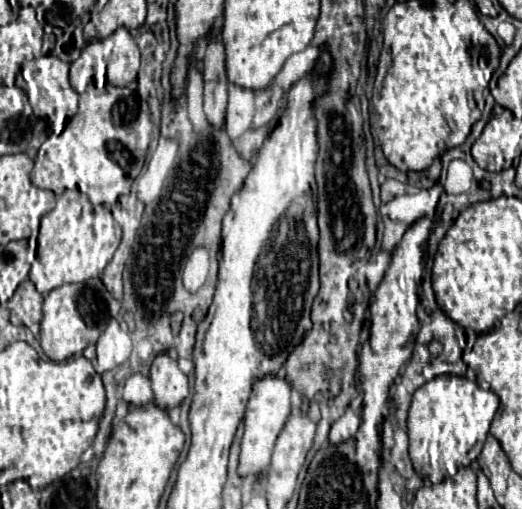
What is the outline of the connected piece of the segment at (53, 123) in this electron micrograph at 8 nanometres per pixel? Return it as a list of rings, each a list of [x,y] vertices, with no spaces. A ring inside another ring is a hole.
[[[40,56],[28,62],[22,68],[22,78],[26,82],[26,94],[30,100],[30,106],[34,114],[42,120],[46,120],[54,134],[60,134],[66,126],[66,122],[76,114],[78,110],[78,94],[72,90],[68,82],[68,68],[70,64],[58,60],[56,56]]]

